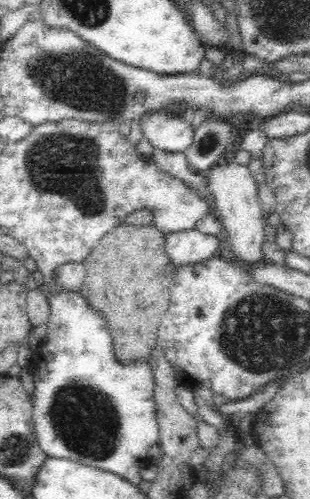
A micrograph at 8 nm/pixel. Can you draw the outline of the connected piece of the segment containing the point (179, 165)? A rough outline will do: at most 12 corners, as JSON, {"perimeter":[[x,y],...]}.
{"perimeter":[[153,148],[150,159],[162,171],[182,177],[212,204],[206,178],[184,152]]}

